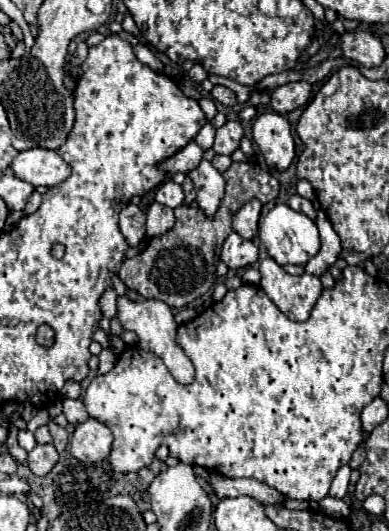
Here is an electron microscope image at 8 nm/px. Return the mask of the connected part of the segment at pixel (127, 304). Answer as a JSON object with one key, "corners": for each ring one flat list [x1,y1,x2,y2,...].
{"corners":[[118,296,116,304,118,304,116,318,120,320,122,328,136,332,140,348,152,350,154,354,158,354,164,360,164,364,168,366,168,370,174,374,174,378,182,380,186,374,190,374,190,378,192,378,194,366,190,364,190,360,182,352,182,348,176,344,176,328,178,328,178,324,174,322,172,308,166,302,160,302,160,300,154,300,154,298,142,300,142,302,134,302,128,296]]}

